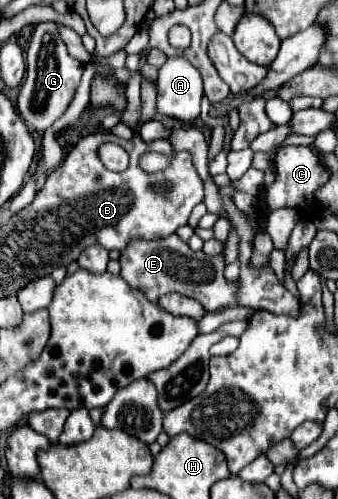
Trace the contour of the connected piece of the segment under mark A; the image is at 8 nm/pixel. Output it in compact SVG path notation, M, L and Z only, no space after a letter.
M167 58L159 68L157 112L181 122L193 122L201 112L201 74L183 58Z

